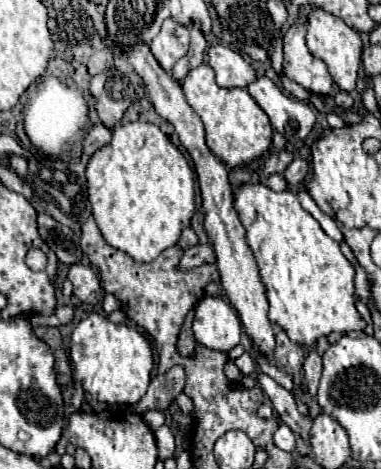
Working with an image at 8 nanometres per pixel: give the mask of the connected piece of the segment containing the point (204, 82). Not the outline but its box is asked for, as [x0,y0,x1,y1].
[181,64,273,168]

